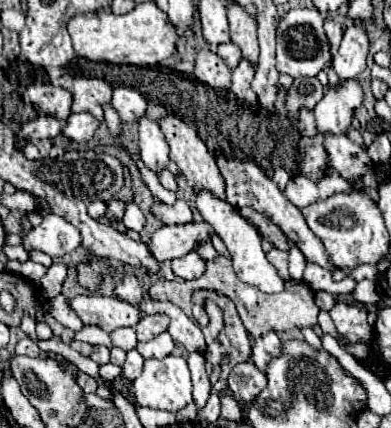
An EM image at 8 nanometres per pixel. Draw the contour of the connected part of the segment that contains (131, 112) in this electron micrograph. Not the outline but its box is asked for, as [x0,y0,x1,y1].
[112,86,146,122]

